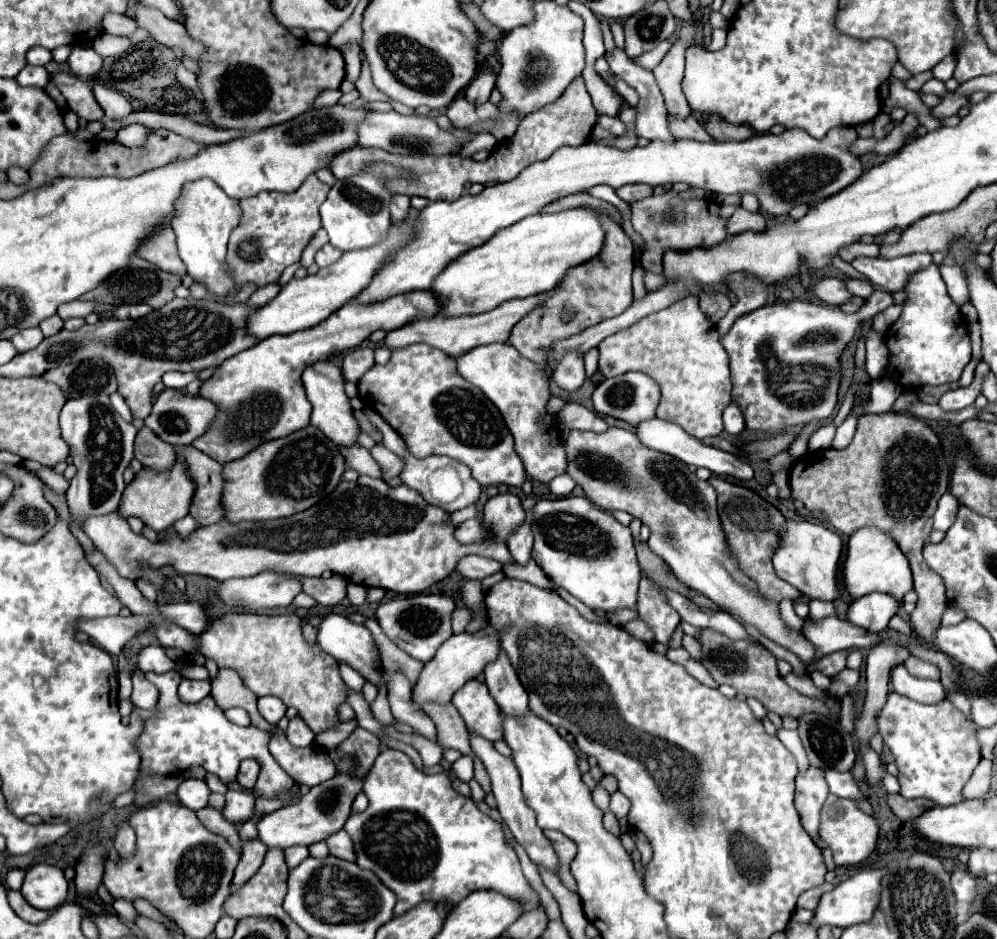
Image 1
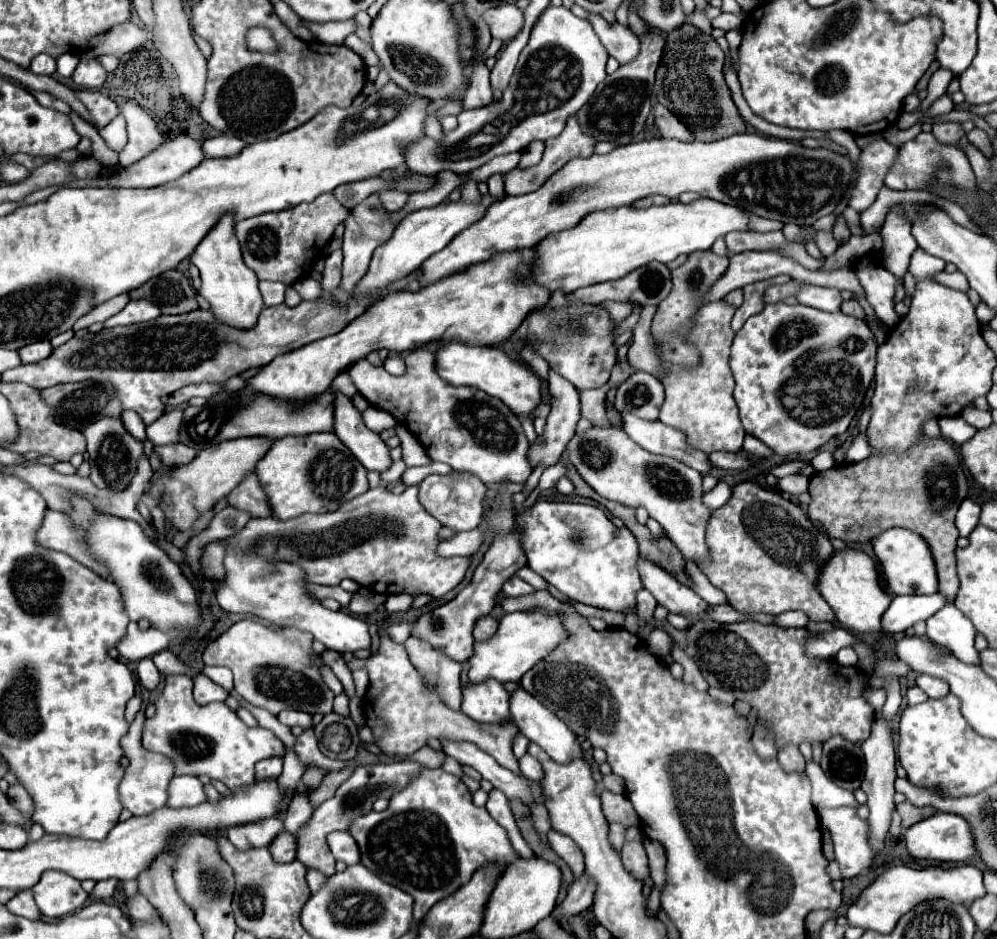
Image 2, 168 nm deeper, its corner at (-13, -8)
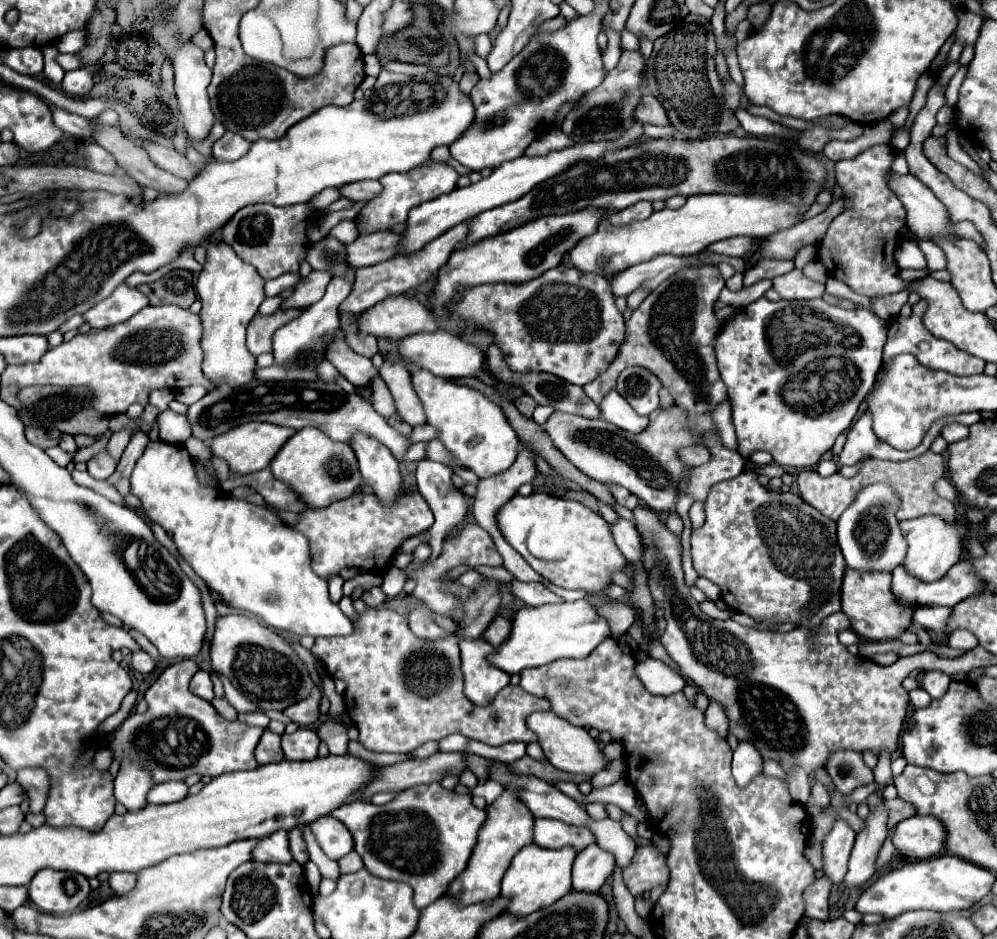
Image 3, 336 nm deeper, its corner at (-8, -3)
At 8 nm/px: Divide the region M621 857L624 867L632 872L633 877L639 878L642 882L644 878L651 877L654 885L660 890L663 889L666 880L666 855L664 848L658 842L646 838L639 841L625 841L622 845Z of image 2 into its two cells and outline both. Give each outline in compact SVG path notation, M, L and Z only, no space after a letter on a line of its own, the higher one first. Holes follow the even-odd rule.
M643 839L643 845L647 852L649 874L658 889L662 890L666 880L665 866L666 855L664 848L656 841Z
M643 840L625 841L621 849L623 865L632 872L633 877L639 878L642 882L644 878L650 876L647 852L643 845Z

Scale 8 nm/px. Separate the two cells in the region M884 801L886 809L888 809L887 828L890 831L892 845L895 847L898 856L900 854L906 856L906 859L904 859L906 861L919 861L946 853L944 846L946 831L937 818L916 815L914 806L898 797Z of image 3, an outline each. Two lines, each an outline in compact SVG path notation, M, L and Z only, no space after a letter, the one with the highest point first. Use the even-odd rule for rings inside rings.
M896 797L884 801L886 809L888 809L887 828L890 832L893 831L900 821L907 820L907 818L916 815L914 806L905 800Z
M914 815L900 821L890 837L896 854L906 856L906 861L925 860L946 853L946 831L934 816Z

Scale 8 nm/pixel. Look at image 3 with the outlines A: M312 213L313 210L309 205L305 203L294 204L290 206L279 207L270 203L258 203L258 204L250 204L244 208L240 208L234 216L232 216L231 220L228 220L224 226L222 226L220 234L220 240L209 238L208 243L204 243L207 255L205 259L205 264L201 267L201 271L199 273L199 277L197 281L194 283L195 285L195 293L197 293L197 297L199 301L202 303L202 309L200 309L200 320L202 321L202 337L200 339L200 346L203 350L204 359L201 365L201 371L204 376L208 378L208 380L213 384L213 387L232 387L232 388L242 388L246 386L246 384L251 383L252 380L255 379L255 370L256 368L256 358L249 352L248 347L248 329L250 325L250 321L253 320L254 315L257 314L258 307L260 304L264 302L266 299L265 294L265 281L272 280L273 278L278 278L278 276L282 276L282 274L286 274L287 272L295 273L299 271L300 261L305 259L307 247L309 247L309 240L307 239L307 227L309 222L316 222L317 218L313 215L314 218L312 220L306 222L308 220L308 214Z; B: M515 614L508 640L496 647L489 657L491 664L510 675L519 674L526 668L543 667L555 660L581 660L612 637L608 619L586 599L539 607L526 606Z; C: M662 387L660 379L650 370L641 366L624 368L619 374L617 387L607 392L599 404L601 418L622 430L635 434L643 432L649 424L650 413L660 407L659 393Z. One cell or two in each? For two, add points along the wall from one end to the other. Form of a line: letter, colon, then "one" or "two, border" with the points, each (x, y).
A: two, border (220, 240), (225, 242), (241, 259), (249, 263), (264, 281)
B: one
C: two, border (614, 389), (639, 415), (648, 417)

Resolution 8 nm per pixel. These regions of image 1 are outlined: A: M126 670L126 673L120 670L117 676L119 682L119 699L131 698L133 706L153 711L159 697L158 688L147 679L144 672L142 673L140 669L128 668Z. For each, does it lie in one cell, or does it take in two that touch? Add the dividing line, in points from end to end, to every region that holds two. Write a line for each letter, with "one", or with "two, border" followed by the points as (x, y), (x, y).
A: two, border (131, 669), (131, 683), (131, 697)

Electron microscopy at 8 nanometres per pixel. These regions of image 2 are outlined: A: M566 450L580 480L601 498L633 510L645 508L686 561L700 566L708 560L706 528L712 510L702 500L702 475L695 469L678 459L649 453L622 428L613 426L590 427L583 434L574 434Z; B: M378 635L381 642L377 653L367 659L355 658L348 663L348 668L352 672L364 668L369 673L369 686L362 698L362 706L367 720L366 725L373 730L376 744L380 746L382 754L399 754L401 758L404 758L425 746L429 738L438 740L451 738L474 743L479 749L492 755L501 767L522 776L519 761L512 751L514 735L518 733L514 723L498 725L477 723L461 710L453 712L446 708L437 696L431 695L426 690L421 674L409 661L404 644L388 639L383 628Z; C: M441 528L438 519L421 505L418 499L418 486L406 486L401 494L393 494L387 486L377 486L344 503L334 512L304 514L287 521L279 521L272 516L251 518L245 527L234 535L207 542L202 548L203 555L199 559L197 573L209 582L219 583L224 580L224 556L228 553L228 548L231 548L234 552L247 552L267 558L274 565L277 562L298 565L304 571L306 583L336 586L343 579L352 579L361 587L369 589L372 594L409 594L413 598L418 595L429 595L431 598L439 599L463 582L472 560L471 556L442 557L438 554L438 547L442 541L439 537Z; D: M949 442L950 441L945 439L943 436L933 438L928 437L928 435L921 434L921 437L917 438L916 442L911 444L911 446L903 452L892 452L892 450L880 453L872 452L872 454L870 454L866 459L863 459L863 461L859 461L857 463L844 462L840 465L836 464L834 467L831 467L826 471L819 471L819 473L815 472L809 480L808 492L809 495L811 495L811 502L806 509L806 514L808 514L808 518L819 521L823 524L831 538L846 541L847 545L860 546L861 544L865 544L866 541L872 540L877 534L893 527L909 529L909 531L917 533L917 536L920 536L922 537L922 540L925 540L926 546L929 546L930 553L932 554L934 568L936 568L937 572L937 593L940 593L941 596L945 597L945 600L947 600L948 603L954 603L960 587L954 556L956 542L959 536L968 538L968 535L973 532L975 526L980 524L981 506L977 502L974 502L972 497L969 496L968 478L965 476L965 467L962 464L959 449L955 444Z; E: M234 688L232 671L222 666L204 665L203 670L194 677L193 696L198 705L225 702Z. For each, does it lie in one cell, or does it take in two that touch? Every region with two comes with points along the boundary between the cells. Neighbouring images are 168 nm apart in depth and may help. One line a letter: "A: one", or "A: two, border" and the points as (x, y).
A: one
B: one
C: one
D: two, border (969, 496), (960, 503), (955, 513), (953, 521), (959, 535)
E: two, border (200, 674), (208, 676), (228, 692)

